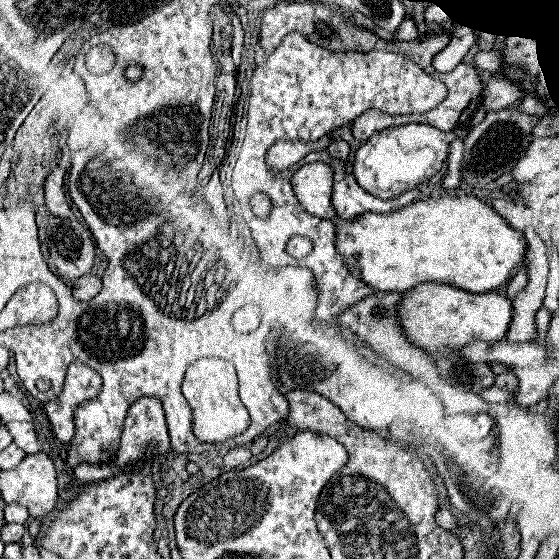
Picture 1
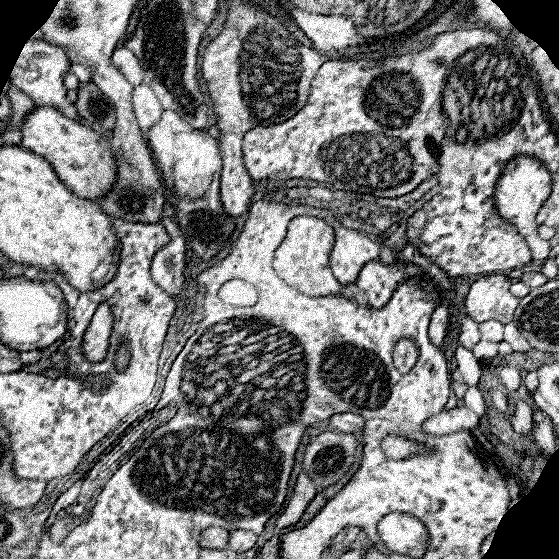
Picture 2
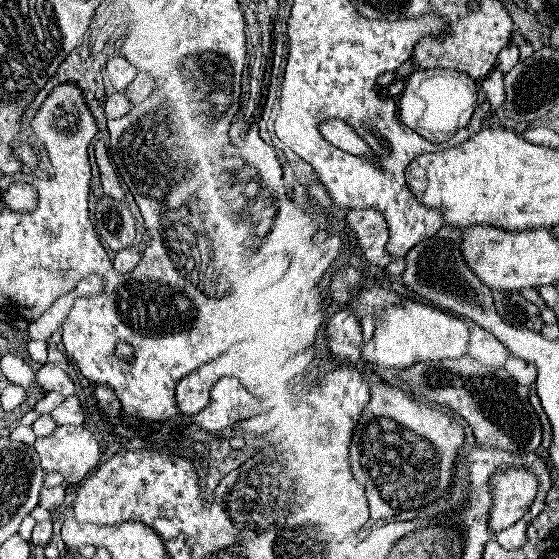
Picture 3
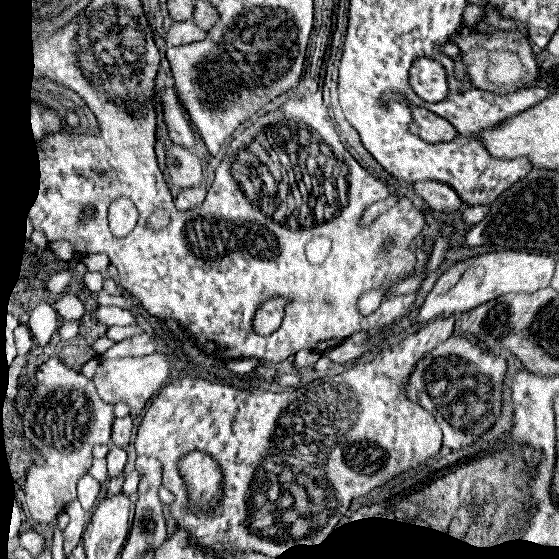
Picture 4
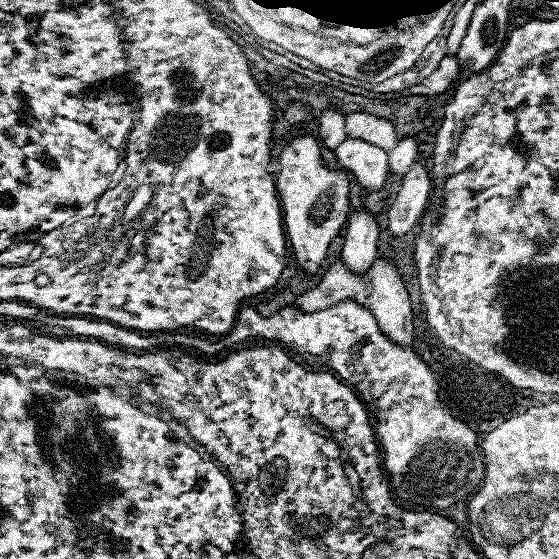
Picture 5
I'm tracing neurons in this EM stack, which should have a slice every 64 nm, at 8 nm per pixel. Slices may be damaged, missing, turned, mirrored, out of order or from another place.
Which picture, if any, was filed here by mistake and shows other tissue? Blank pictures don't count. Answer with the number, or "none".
5

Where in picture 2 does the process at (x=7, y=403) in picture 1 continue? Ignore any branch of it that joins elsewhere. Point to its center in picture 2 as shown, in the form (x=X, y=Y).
(x=469, y=364)

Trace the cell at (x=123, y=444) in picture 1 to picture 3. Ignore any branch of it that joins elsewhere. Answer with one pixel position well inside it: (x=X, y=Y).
(x=193, y=393)

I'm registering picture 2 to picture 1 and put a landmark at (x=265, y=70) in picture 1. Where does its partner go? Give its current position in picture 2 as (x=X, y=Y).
(x=65, y=463)

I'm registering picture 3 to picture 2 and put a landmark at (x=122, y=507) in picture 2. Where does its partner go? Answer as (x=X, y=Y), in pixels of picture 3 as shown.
(x=211, y=27)

